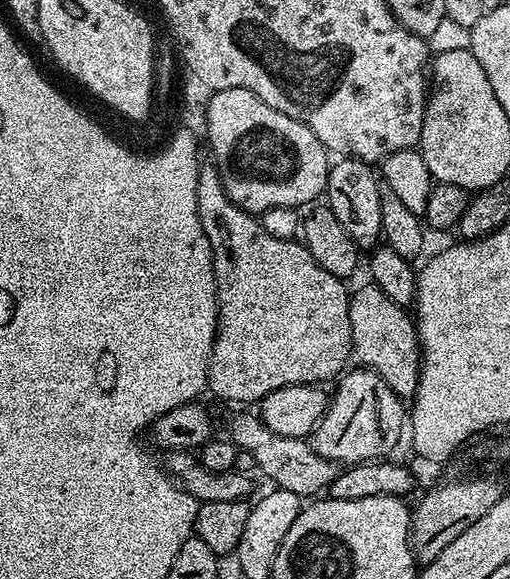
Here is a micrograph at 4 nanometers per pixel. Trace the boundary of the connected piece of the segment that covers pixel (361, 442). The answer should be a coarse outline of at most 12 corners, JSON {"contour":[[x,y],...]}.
{"contour":[[373,370],[340,375],[311,435],[345,466],[392,455],[407,406]]}

